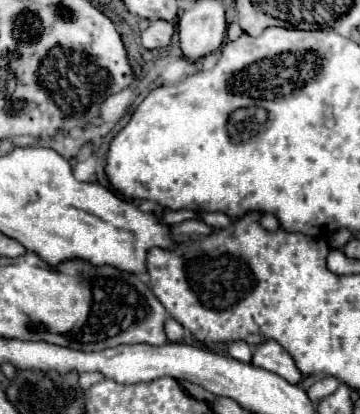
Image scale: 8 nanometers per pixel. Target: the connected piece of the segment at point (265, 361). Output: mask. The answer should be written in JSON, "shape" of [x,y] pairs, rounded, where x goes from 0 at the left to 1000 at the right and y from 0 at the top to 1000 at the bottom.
{"shape":[[[742,821],[742,826],[719,831],[708,841],[708,855],[703,855],[697,874],[719,889],[736,889],[758,903],[775,903],[803,928],[831,928],[836,913],[842,913],[842,903],[831,899],[819,870],[808,865],[808,855],[758,821]]]}

